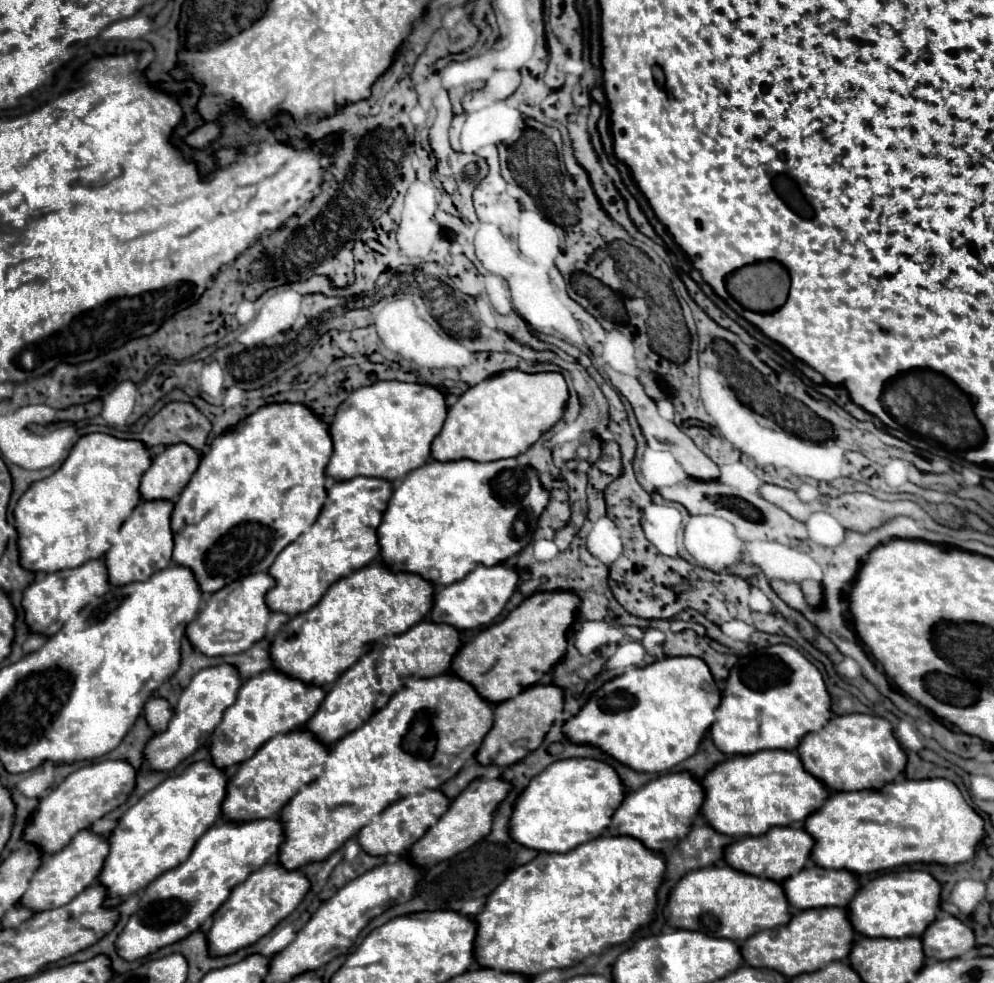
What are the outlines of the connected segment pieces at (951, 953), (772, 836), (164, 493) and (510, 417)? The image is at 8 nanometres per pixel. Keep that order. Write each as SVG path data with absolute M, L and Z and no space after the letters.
M939 916L921 936L927 960L951 960L967 954L977 946L971 924L957 916Z
M793 826L771 828L765 836L755 836L755 838L747 836L747 838L735 840L729 846L729 852L725 852L725 860L729 866L737 868L739 872L749 872L753 876L765 876L769 880L783 882L805 868L805 864L811 858L813 846L815 846L815 840L805 828L799 828L799 826L797 828Z
M185 443L155 446L150 451L152 464L141 478L141 496L145 500L177 500L199 468L199 452Z
M505 370L471 386L449 408L443 430L433 440L431 456L435 460L469 458L477 462L519 456L563 418L567 400L567 382L559 372L527 374L523 370Z

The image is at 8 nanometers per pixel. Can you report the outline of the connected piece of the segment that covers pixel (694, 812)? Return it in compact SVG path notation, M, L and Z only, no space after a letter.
M673 772L647 782L643 788L629 792L611 820L611 834L625 834L639 838L647 848L665 852L673 848L691 832L693 820L701 814L705 802L705 788L699 778L689 772Z

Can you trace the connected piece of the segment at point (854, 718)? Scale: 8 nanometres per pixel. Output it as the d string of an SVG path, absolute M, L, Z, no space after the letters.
M873 714L833 716L825 728L809 732L797 750L805 770L817 776L831 792L883 788L903 774L907 766L907 754L901 750L893 726Z

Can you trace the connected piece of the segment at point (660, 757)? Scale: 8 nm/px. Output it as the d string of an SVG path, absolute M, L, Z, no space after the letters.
M665 658L649 666L629 666L621 676L599 688L581 712L565 724L565 734L575 744L593 744L615 760L639 772L667 772L679 762L691 758L709 732L713 714L721 704L721 690L717 688L709 666L701 658Z

